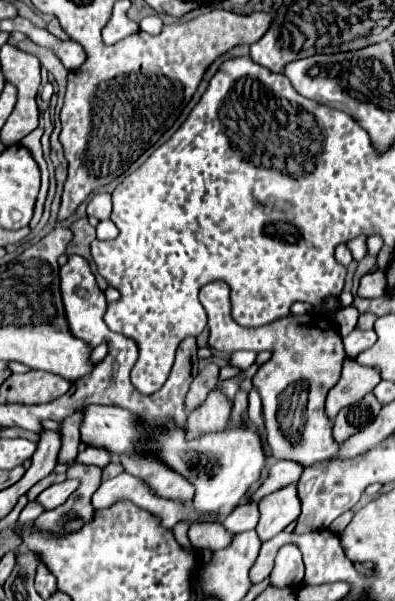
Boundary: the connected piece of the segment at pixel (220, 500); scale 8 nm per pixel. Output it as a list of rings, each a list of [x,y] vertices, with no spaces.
[[[86,406],[80,440],[90,448],[102,448],[114,456],[148,452],[164,466],[184,476],[196,488],[194,508],[198,512],[218,514],[224,520],[242,500],[246,490],[260,480],[266,466],[264,444],[258,430],[244,418],[240,424],[230,424],[222,432],[200,436],[192,442],[186,440],[186,428],[174,422],[148,428],[140,416],[118,406]]]

